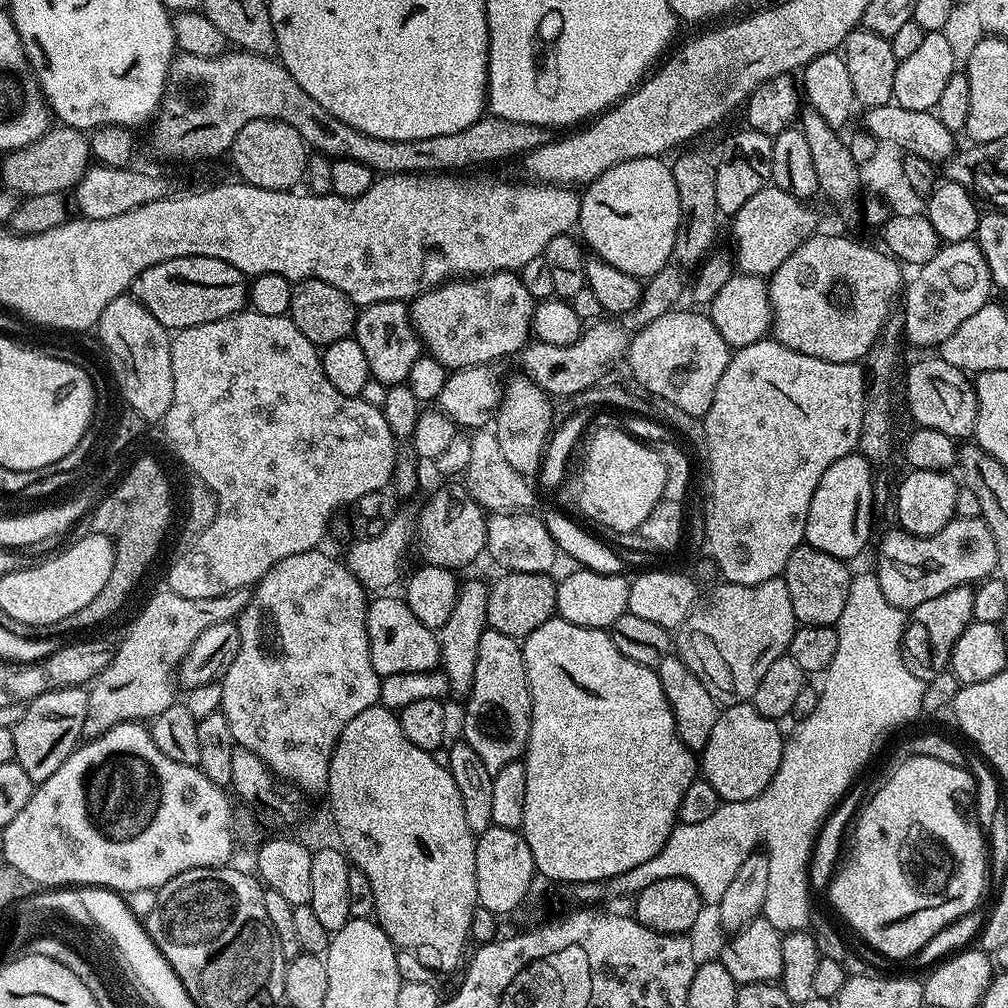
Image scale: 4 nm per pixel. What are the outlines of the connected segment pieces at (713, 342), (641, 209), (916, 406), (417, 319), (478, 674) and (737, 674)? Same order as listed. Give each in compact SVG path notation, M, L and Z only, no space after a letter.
M673 310L662 314L662 318L654 318L654 322L650 322L645 328L639 328L637 332L632 333L632 341L628 344L628 351L626 353L626 365L633 372L635 383L640 384L651 395L657 395L658 398L664 398L667 403L673 403L679 409L685 411L686 414L692 414L698 417L704 417L710 410L710 402L714 402L714 390L718 390L718 380L722 378L722 374L726 371L726 366L732 358L733 349L729 348L726 338L722 338L722 334L718 334L718 326L714 326L711 315L702 313L700 310L692 310L696 312L680 312L681 310Z
M643 156L642 158L634 158L630 162L622 162L618 166L614 166L610 170L603 172L598 179L592 181L591 184L583 189L582 195L580 196L580 222L578 225L578 232L582 237L583 243L590 249L590 252L590 247L592 247L591 255L605 260L610 266L614 266L618 270L622 270L626 274L630 274L637 278L653 276L654 273L669 267L670 261L674 256L674 238L678 234L678 218L680 217L678 214L678 190L674 186L672 169L667 163L663 164L664 162L663 159L654 156Z
M938 354L929 356L932 356L929 360L907 365L908 415L919 427L942 430L942 434L957 442L967 441L975 433L978 418L978 398L973 381L969 373L958 366L950 366L950 362Z
M491 272L489 276L453 278L431 290L425 290L410 304L412 327L416 329L427 355L434 357L449 370L469 368L479 364L491 365L503 356L515 357L524 351L532 336L532 319L538 301L522 286L516 272Z
M485 628L478 638L478 666L474 666L472 690L464 708L463 743L474 746L482 766L490 773L520 760L528 748L532 725L532 695L526 674L524 650L519 639Z
M782 578L754 586L720 582L680 625L674 648L717 702L743 704L751 701L766 669L787 653L797 627L790 590Z

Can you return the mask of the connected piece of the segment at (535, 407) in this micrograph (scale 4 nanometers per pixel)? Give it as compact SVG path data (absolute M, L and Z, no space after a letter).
M517 374L509 384L507 381L503 385L500 406L494 416L494 431L498 446L502 446L502 455L510 461L514 470L518 470L518 474L532 478L539 473L554 429L553 405L553 397L523 374Z

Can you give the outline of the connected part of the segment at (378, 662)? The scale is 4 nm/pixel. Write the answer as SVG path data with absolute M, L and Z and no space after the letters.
M380 594L368 605L366 630L370 642L370 662L381 678L407 672L431 672L440 663L437 633L418 622L414 610L399 595Z

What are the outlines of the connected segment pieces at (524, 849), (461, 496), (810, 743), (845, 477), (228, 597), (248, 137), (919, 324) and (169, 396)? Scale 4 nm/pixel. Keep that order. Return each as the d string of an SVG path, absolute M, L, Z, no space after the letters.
M487 828L476 838L476 853L474 854L474 870L478 886L478 904L497 914L512 912L532 892L532 882L537 875L536 863L530 854L530 846L526 838L515 828Z
M463 487L440 488L432 496L432 501L420 512L420 520L415 521L418 540L424 543L424 564L439 568L461 570L485 555L488 538L488 516L486 509L468 495Z
M875 571L856 572L851 577L849 596L834 627L838 634L838 650L834 653L834 662L823 677L824 686L819 689L817 706L808 718L799 721L797 728L800 729L785 743L778 770L772 781L764 785L762 794L749 800L721 803L720 808L714 810L714 814L710 814L710 818L703 822L677 823L670 838L654 858L607 881L606 888L610 895L620 896L623 892L635 894L650 886L650 882L662 878L686 878L694 884L705 905L719 905L722 894L726 894L726 886L730 886L730 882L734 882L738 874L738 866L742 866L742 862L746 862L746 858L759 849L756 847L764 843L768 847L766 855L770 878L766 886L763 919L768 920L770 926L777 928L781 934L802 932L805 917L814 911L814 904L808 901L808 867L820 830L845 793L853 787L852 779L863 770L864 763L871 758L872 751L876 748L876 743L891 728L914 719L918 714L921 715L925 685L925 681L914 678L914 674L906 670L906 662L902 658L900 646L904 643L905 609L894 606L882 594L882 586Z
M859 451L851 452L846 458L838 458L838 462L834 462L834 466L822 474L822 482L818 482L814 498L810 498L805 541L845 562L851 561L851 556L858 555L867 546L868 535L872 532L872 478L872 467Z
M239 588L218 598L182 598L163 590L144 604L124 641L114 648L112 661L91 681L84 740L93 740L116 724L148 722L177 703L178 669L190 646L211 624L235 621L250 599L247 588Z
M255 120L246 122L246 126L238 130L238 138L234 138L232 143L230 159L240 175L237 177L243 183L266 190L287 192L295 189L305 179L309 153L308 145L298 134L298 130L294 130L294 126L277 120Z
M975 239L944 244L937 248L930 262L919 265L915 272L916 277L909 284L907 281L902 292L902 336L916 348L939 349L940 344L946 342L946 338L966 322L966 318L970 318L970 314L989 303L991 296L988 295L994 292L990 266L986 266L986 258Z
M125 294L114 298L114 302L110 302L106 310L102 310L94 332L95 335L100 335L100 340L112 359L112 368L116 371L114 380L122 383L127 389L126 399L130 406L147 422L163 421L166 410L170 410L170 402L174 398L174 370L170 366L172 342L169 329L164 328L162 322L158 322L158 318L154 318L154 314L150 314L150 310L146 310L146 306L142 306L142 302L136 300L135 295Z

